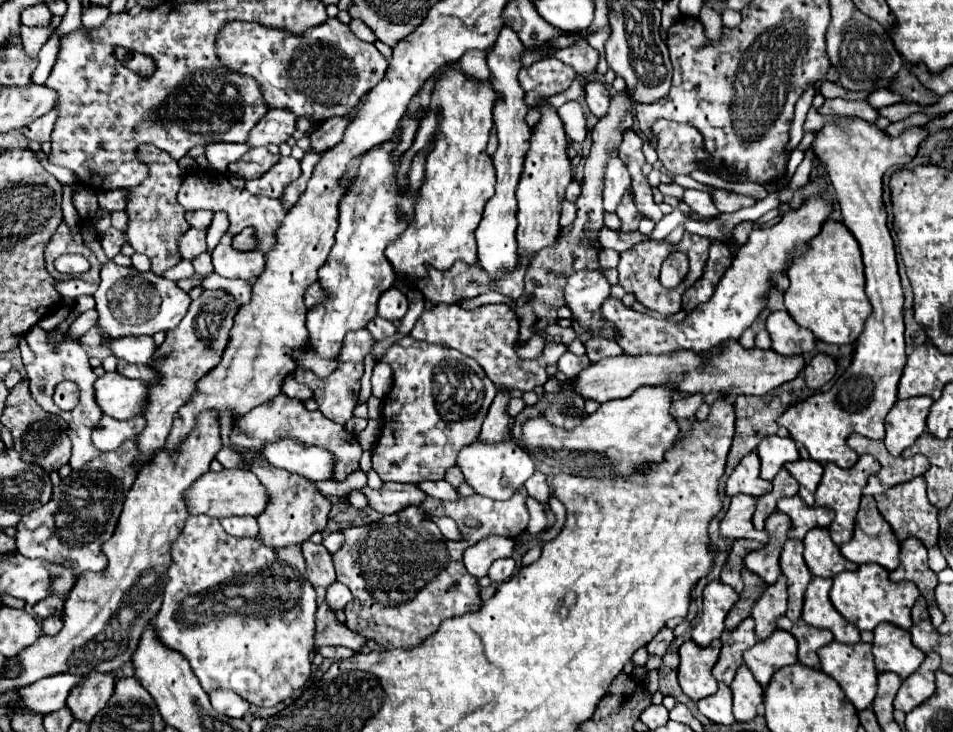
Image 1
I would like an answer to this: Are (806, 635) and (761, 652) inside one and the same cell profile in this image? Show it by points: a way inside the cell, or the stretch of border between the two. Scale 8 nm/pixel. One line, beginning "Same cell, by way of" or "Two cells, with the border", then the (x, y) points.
Two cells, with the border (778, 629), (790, 632), (797, 639), (798, 661)

